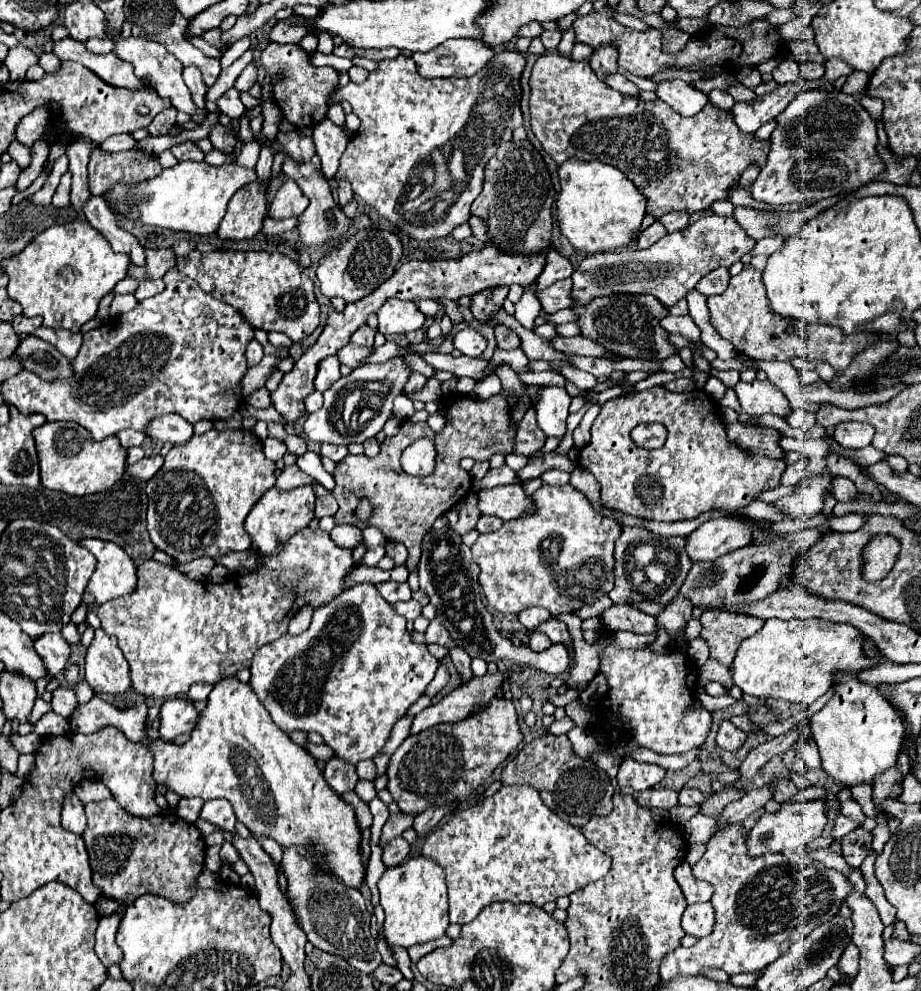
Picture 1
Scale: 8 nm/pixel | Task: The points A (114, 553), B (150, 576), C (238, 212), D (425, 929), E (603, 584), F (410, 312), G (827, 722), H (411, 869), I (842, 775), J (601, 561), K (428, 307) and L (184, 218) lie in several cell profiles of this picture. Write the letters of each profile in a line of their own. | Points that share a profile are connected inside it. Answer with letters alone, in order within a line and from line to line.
A
B
C
D H
E J
F
G I
K
L

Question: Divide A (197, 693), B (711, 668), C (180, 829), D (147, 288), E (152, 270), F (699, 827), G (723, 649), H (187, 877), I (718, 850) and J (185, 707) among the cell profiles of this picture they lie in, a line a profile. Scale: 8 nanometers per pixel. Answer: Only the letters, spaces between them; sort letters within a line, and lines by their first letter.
A
B
C H
D
E
F
G
I
J

